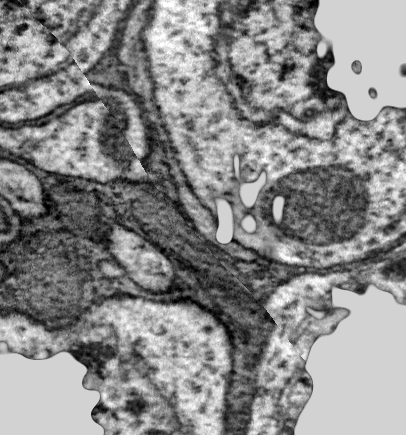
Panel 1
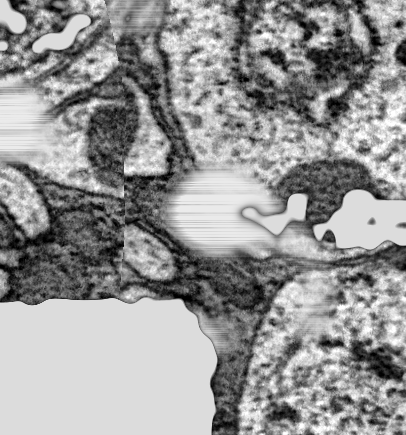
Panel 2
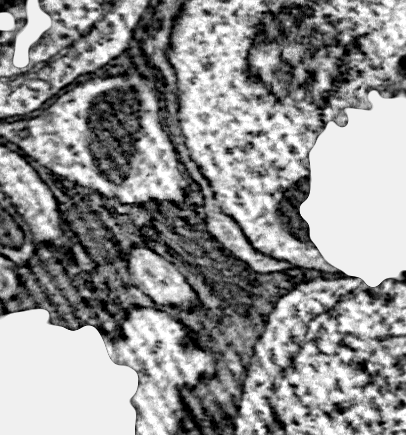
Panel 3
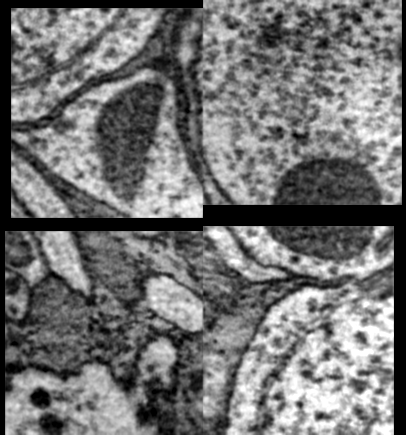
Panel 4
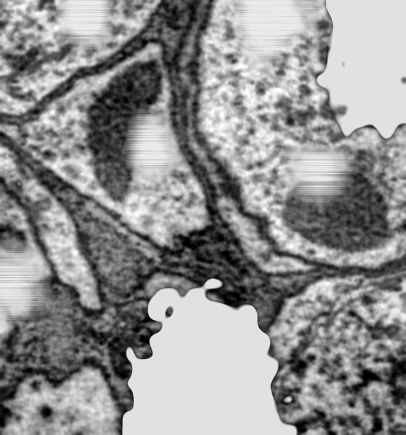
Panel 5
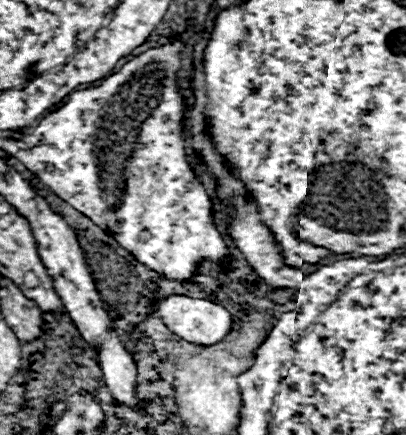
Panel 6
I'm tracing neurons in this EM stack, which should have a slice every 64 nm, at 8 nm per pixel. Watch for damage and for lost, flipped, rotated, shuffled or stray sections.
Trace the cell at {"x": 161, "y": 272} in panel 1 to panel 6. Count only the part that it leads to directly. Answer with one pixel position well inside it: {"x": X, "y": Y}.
{"x": 201, "y": 322}

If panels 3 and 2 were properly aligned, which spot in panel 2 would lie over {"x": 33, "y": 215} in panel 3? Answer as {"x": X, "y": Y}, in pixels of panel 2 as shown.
{"x": 33, "y": 227}

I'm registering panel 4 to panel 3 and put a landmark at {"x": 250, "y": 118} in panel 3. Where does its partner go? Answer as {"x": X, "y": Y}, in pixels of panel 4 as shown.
{"x": 245, "y": 105}

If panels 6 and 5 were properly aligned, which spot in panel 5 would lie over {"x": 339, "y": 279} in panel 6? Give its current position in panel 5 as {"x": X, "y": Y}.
{"x": 337, "y": 293}

